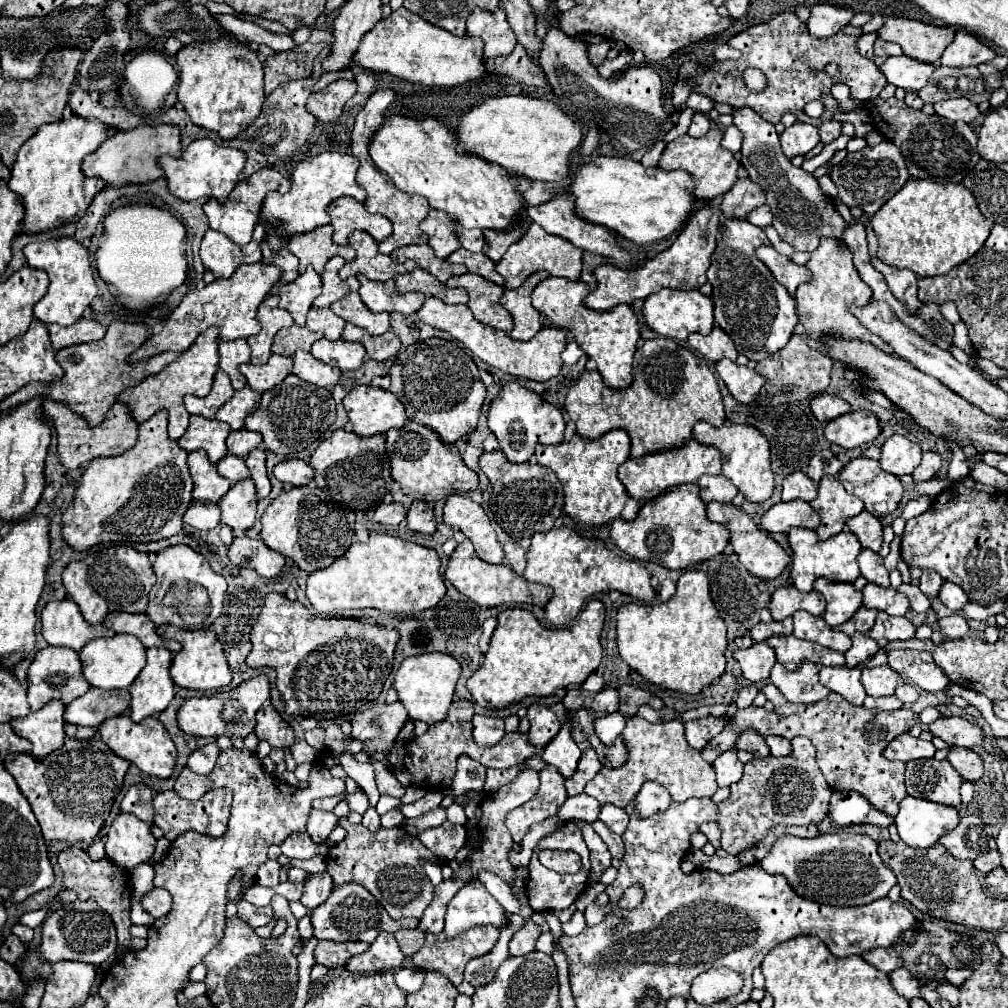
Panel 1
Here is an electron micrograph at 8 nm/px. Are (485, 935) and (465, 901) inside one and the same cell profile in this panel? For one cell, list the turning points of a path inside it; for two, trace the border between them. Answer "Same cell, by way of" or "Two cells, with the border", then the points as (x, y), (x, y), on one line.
Two cells, with the border (442, 934), (447, 938), (453, 939), (460, 937), (469, 928), (473, 928), (473, 926), (478, 924), (494, 924), (499, 929)

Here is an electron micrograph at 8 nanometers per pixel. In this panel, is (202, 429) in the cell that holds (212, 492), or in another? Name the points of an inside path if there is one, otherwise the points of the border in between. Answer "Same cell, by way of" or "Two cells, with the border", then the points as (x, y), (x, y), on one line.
Two cells, with the border (189, 453), (200, 449), (206, 450), (209, 460), (213, 464), (217, 465)

